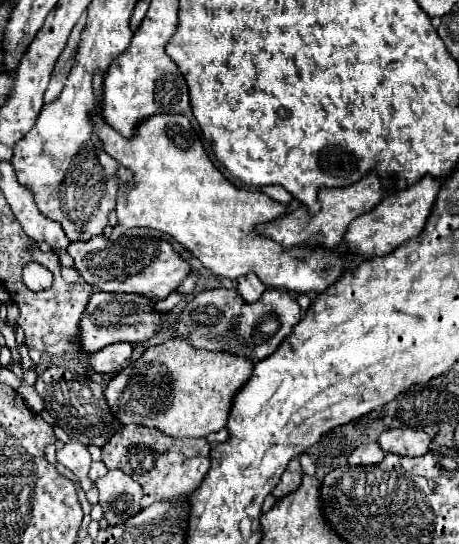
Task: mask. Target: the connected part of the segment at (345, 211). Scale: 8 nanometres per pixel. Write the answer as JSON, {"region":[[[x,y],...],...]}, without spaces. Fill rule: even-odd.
{"region":[[[369,171],[361,181],[349,185],[349,187],[323,187],[317,193],[317,199],[321,202],[321,210],[311,217],[309,223],[301,223],[299,221],[299,213],[291,213],[287,217],[279,217],[275,221],[269,221],[265,225],[259,225],[257,229],[261,231],[261,235],[271,237],[273,241],[285,245],[285,247],[293,247],[297,243],[309,243],[311,247],[327,247],[327,249],[335,249],[339,245],[343,245],[343,237],[345,231],[349,227],[349,223],[353,219],[357,219],[361,213],[369,213],[385,195],[387,195],[387,187],[383,187],[383,177],[377,171]]]}

